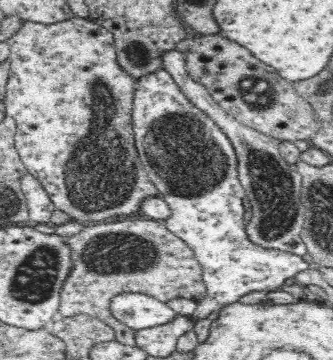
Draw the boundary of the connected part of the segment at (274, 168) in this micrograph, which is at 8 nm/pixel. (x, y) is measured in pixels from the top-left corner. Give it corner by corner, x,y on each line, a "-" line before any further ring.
178,50
167,51
162,54
161,69
167,70
179,90
185,94
185,97
193,106
201,110
205,115
209,116
223,130
223,133
229,138
235,155
237,156
237,175
246,197
249,199
252,207
252,215
246,226
246,232
249,239
257,245
265,248
271,248
281,251
288,251
295,255
303,256
306,254
307,248
302,240
302,231
305,221
305,206
302,202
302,175
297,171
296,164
287,163
287,160
281,155
279,149
279,141
271,136
265,135
252,127
243,125
238,119
235,119
229,112
226,112
214,100
212,95
207,91
203,84
199,84
189,72
185,69
184,53

